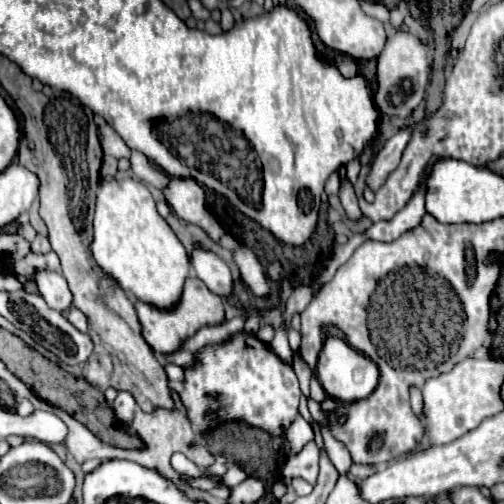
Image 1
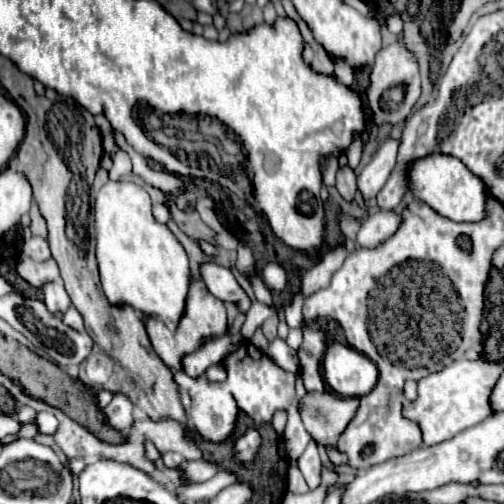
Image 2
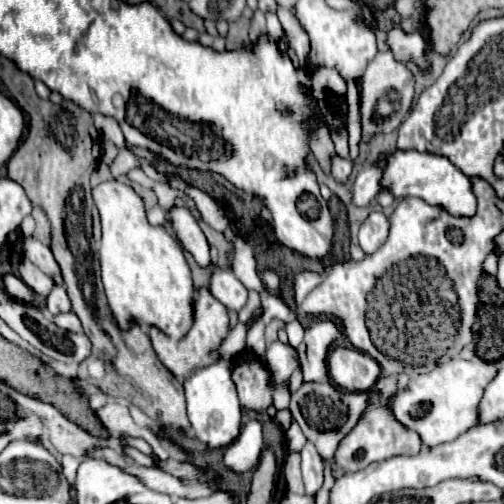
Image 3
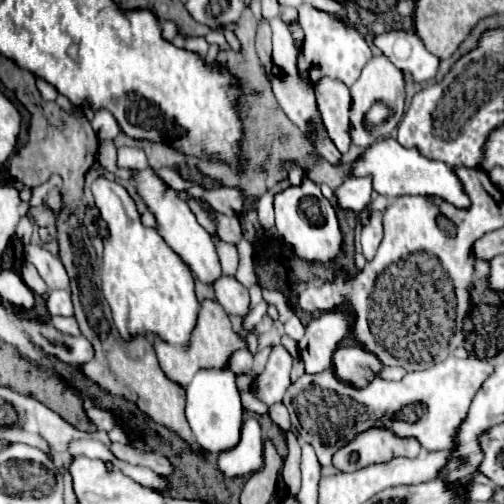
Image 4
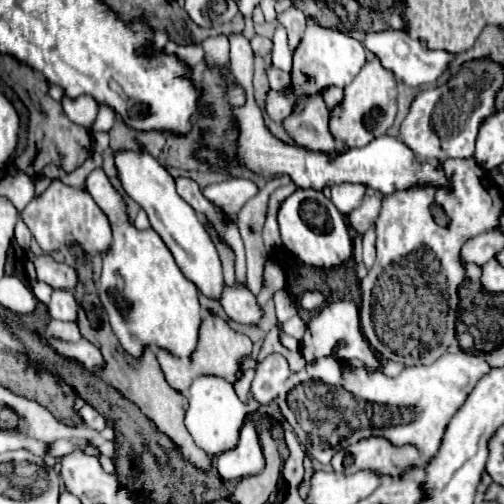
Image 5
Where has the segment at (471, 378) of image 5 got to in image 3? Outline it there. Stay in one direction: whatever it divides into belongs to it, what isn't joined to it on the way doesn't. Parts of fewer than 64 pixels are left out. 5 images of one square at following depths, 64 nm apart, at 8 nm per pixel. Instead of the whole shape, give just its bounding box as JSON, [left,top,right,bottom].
[290,358,498,460]

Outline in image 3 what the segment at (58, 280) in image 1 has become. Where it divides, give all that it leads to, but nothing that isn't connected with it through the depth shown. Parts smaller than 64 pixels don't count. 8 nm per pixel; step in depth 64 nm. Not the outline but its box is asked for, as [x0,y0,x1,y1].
[46,284,70,314]

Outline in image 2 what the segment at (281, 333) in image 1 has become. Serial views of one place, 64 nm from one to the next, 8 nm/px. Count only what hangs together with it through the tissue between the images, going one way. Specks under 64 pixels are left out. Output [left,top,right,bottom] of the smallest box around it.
[266,338,300,372]

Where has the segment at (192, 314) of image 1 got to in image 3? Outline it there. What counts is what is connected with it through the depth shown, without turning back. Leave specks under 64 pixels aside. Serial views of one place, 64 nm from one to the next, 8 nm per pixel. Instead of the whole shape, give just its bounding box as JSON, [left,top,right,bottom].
[148,288,228,378]

